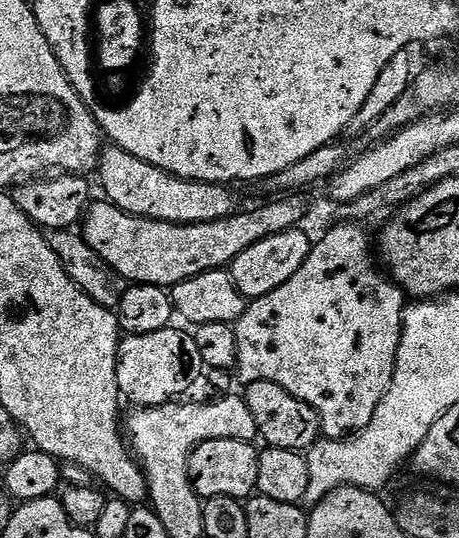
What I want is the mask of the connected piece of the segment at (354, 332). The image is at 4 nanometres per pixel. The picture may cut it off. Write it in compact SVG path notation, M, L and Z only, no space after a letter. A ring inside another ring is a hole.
M353 221L333 224L318 242L316 239L310 245L303 268L299 268L287 284L279 284L275 292L252 299L235 324L236 373L241 373L249 382L260 378L271 380L287 388L291 396L311 404L321 417L321 432L327 438L343 438L371 424L379 400L383 400L387 388L391 388L401 339L401 318L405 315L407 295L379 269L374 243L373 246L369 243L369 234L364 229L364 225Z

